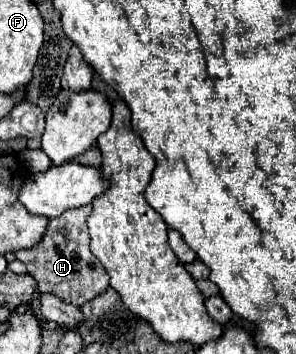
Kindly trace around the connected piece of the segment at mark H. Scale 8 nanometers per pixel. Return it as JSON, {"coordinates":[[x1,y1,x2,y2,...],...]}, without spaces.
{"coordinates":[[92,205,64,211,60,217,50,221,44,239,36,247,16,253,16,257,28,267,28,273,36,279,40,293,52,293,64,303,72,303,76,307,82,307,108,289,108,273,104,273,104,267,90,251,90,237,86,227,90,213]]}

